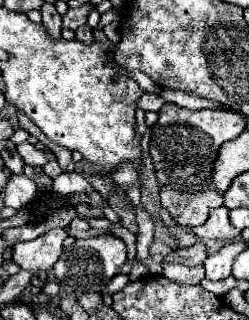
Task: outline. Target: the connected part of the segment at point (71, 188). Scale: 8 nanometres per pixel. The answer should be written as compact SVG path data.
M63 172L53 180L52 191L58 195L69 196L81 192L89 194L95 190L81 174Z

